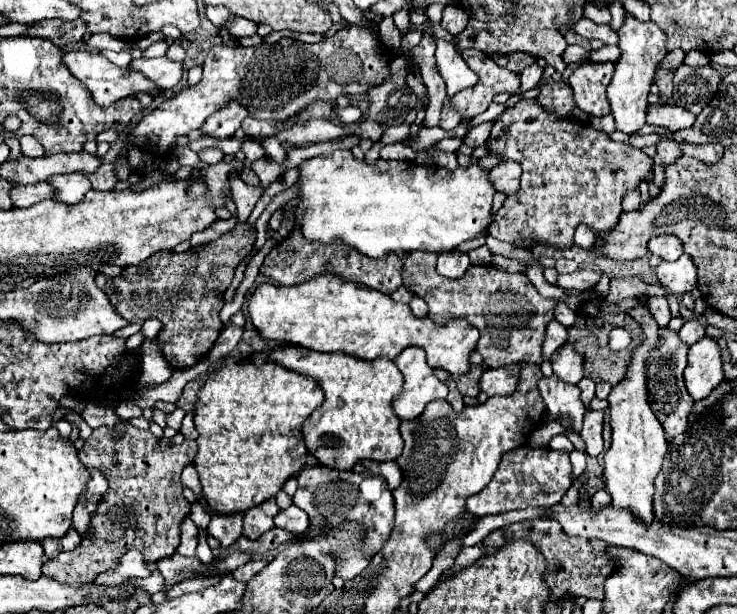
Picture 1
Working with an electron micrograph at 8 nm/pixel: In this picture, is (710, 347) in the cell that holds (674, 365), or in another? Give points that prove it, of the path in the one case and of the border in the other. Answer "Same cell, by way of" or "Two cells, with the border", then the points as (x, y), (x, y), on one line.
Two cells, with the border (689, 348), (687, 365), (684, 369), (684, 383), (690, 397), (695, 401)

